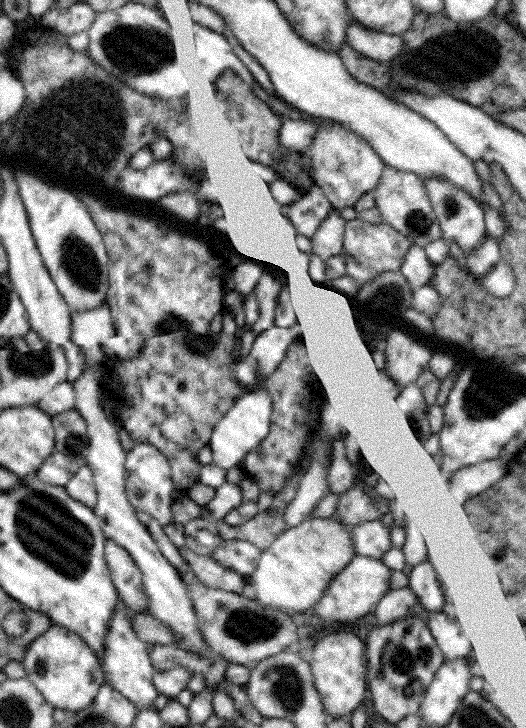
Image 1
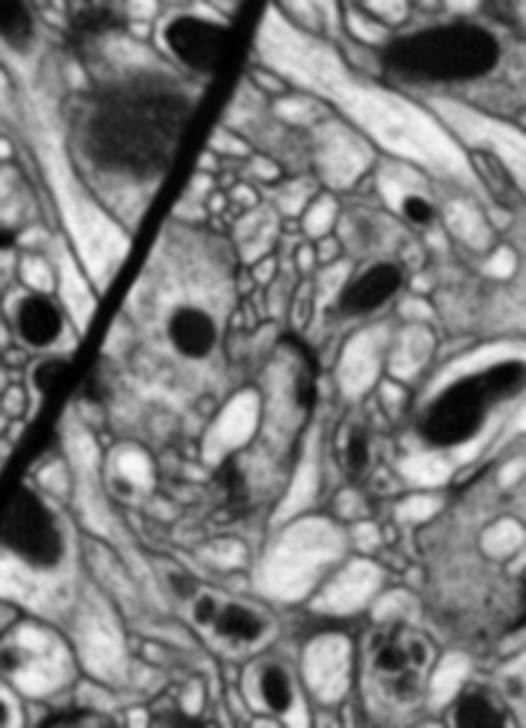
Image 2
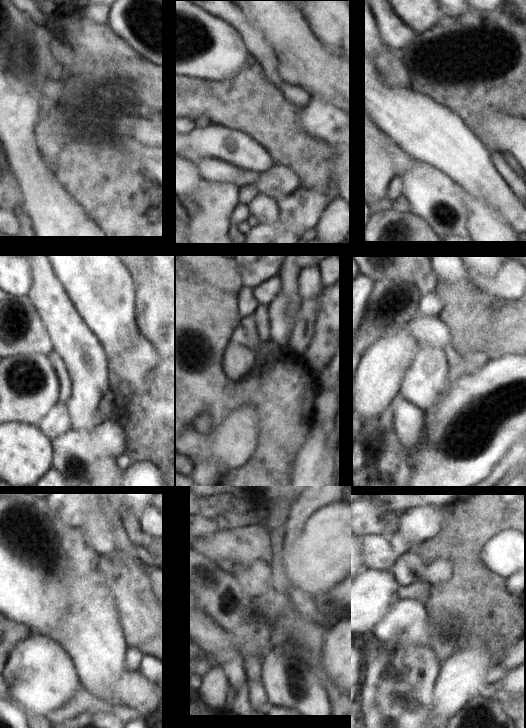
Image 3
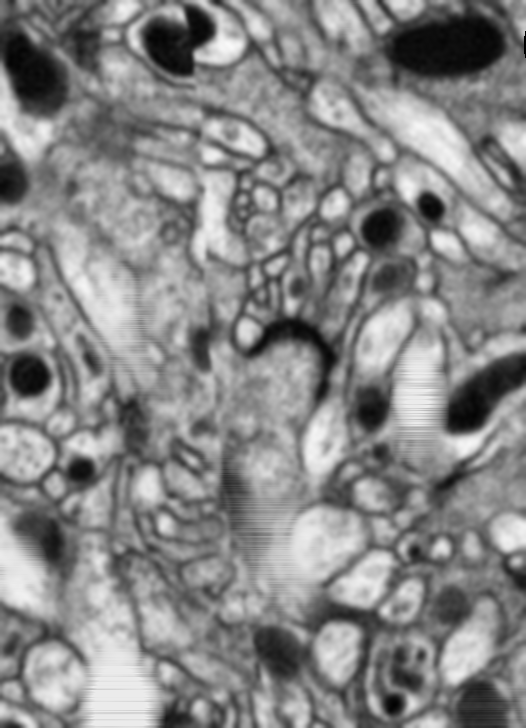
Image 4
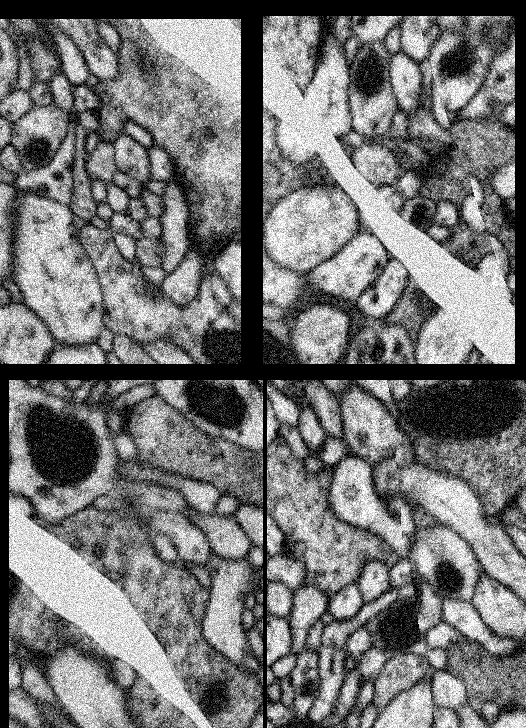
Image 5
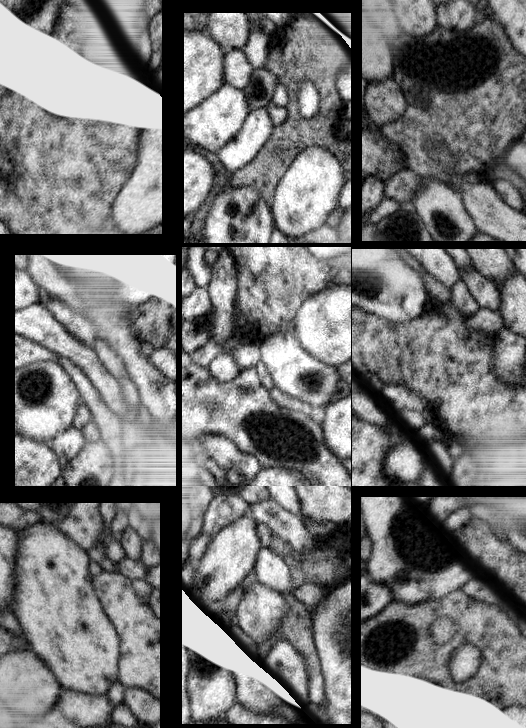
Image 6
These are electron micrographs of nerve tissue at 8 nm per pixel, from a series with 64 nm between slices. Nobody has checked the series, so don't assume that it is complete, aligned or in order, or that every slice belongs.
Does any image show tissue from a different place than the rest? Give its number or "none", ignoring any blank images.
none

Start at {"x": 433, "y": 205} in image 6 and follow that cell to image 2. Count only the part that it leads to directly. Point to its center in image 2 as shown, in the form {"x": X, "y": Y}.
{"x": 406, "y": 192}

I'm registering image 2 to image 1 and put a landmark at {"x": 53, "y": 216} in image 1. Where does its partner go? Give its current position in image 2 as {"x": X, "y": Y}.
{"x": 98, "y": 243}

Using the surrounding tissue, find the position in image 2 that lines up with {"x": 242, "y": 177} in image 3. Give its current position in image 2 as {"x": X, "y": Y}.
{"x": 216, "y": 163}

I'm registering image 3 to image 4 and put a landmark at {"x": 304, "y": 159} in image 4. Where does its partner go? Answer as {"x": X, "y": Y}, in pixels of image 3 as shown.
{"x": 304, "y": 172}

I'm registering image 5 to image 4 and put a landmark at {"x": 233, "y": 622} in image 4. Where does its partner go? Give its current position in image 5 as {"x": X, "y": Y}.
{"x": 185, "y": 302}

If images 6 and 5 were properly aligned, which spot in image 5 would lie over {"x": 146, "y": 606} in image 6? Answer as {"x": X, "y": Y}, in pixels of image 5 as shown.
{"x": 129, "y": 259}

